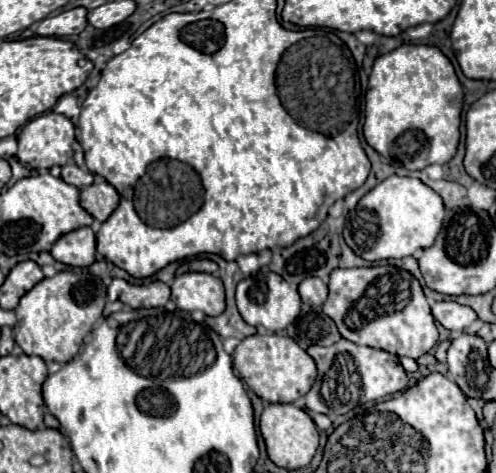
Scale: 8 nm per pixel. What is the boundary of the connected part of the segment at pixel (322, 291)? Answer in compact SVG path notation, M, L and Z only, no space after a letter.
M309 276L309 280L303 280L299 284L299 296L303 304L319 308L327 300L327 284L323 280L313 280L313 276Z

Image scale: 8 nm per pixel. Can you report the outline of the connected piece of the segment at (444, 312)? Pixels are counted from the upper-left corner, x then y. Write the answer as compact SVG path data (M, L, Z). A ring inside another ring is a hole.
M435 302L431 306L433 318L447 330L463 330L477 320L477 314L471 308L465 308L457 302Z

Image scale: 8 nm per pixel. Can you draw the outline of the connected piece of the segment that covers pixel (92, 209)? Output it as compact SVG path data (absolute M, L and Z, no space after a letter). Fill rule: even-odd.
M97 180L89 188L81 190L81 208L87 210L99 222L105 222L117 208L117 204L119 204L119 194L105 180Z

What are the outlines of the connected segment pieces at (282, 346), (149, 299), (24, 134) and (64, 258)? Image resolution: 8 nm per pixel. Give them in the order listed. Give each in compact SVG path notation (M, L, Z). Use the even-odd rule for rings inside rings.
M255 334L247 336L233 354L233 364L243 382L265 402L293 404L297 398L305 396L315 382L317 368L313 358L299 348L299 344L287 336L277 334Z
M115 278L109 286L109 300L121 300L131 308L159 308L169 302L171 288L163 282L151 282L133 286L121 278Z
M47 112L37 118L33 118L29 124L23 126L23 130L17 136L19 150L17 158L21 164L33 168L33 170L49 170L53 166L65 166L73 158L73 142L75 142L75 126L69 118Z
M77 228L53 244L51 256L61 264L87 268L97 260L97 236L91 228Z

